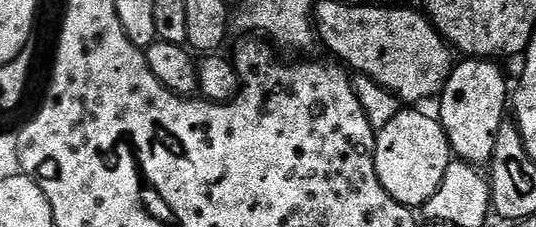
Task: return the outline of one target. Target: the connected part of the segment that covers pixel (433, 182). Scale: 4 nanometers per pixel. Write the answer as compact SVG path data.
M400 108L398 115L389 119L389 123L385 123L385 127L378 129L375 135L377 179L381 179L381 187L389 191L397 204L408 207L421 207L437 195L437 187L441 187L445 171L453 159L442 125L432 114L430 117L415 109L418 108Z

